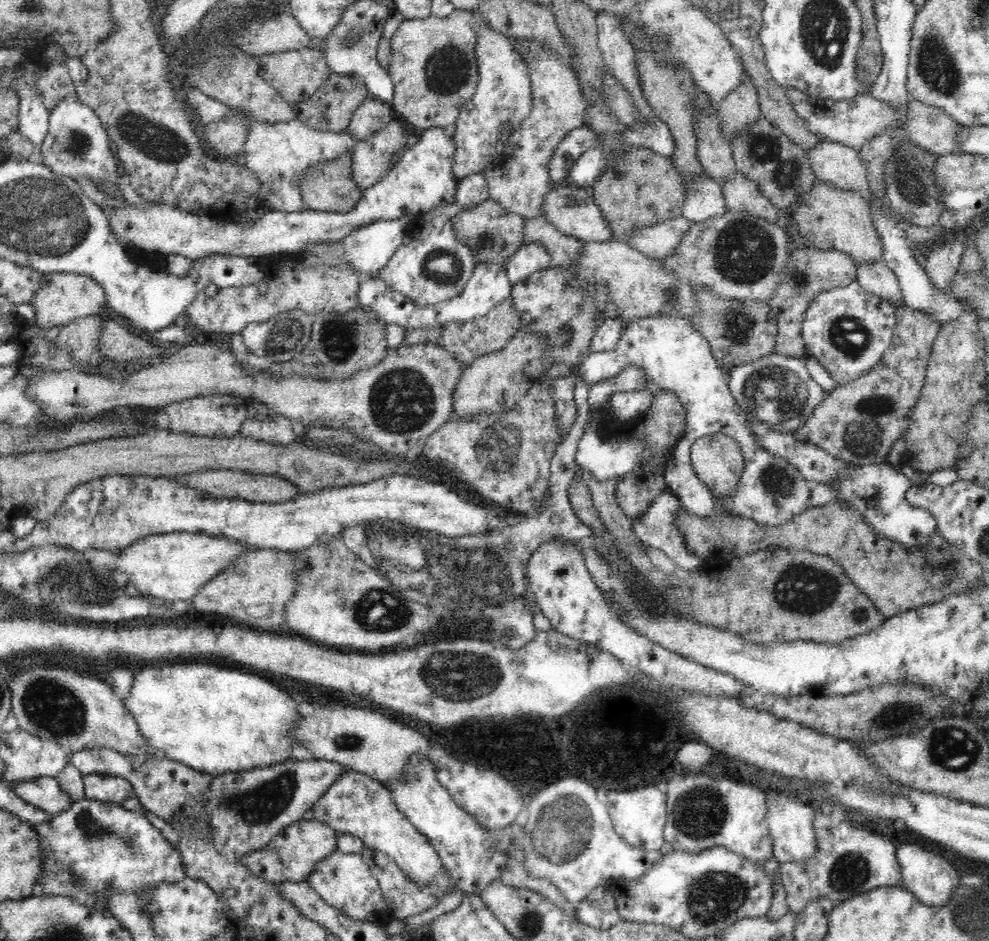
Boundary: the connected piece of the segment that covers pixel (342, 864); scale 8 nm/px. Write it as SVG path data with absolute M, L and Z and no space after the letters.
M332 852L332 855L315 864L306 881L326 904L337 908L350 920L377 923L378 917L385 911L386 903L379 882L372 876L361 853Z

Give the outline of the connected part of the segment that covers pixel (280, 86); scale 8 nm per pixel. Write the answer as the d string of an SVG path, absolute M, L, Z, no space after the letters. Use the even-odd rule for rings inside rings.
M318 48L292 49L284 52L260 55L260 76L276 89L278 95L291 106L301 105L304 100L313 98L317 90L328 80L332 73L325 59L325 53Z

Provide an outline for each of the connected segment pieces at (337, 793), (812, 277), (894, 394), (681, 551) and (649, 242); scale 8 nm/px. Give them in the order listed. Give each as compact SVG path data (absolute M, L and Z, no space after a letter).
M348 770L320 796L313 811L315 820L332 827L337 833L357 836L364 842L364 847L386 854L403 870L403 874L419 886L431 888L437 898L456 888L454 879L446 873L447 869L428 838L400 812L387 786L372 777Z
M795 242L793 252L790 254L790 262L784 266L780 274L778 291L769 303L778 326L774 352L788 357L802 358L806 354L802 339L802 322L808 304L812 304L812 300L820 292L830 292L832 288L844 287L852 284L854 280L857 280L857 264L849 254L837 250L825 251Z
M905 306L897 310L896 319L896 330L891 347L885 352L878 366L874 366L868 373L862 374L855 380L837 384L832 392L824 393L824 400L818 404L812 416L793 433L796 440L804 444L812 444L830 453L834 458L852 464L878 464L878 462L888 461L890 450L907 434L910 427L915 404L926 380L926 370L928 370L934 340L941 328L941 324L937 324L931 314Z
M664 489L654 498L654 501L650 504L650 508L648 508L640 518L636 518L636 520L632 522L632 529L634 529L636 537L638 537L640 542L646 547L658 548L658 550L662 550L670 560L674 560L680 568L698 572L700 569L708 567L708 564L712 565L713 562L710 560L701 560L699 556L692 554L691 550L688 550L685 547L684 537L682 536L680 529L675 526L677 514L682 507L683 505L678 498L667 489Z
M682 215L658 224L648 224L630 234L628 245L650 258L668 258L678 248L690 226L692 223Z

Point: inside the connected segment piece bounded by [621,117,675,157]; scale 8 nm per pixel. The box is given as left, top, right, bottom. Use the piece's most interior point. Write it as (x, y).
(656, 136)

